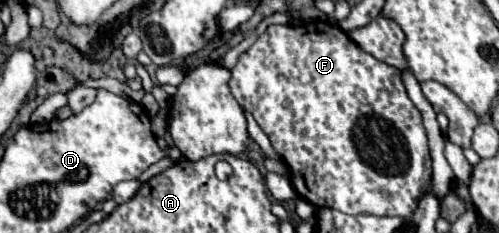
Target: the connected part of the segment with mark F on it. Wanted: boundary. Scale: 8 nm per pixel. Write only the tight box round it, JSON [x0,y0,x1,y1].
[230,21,432,217]

